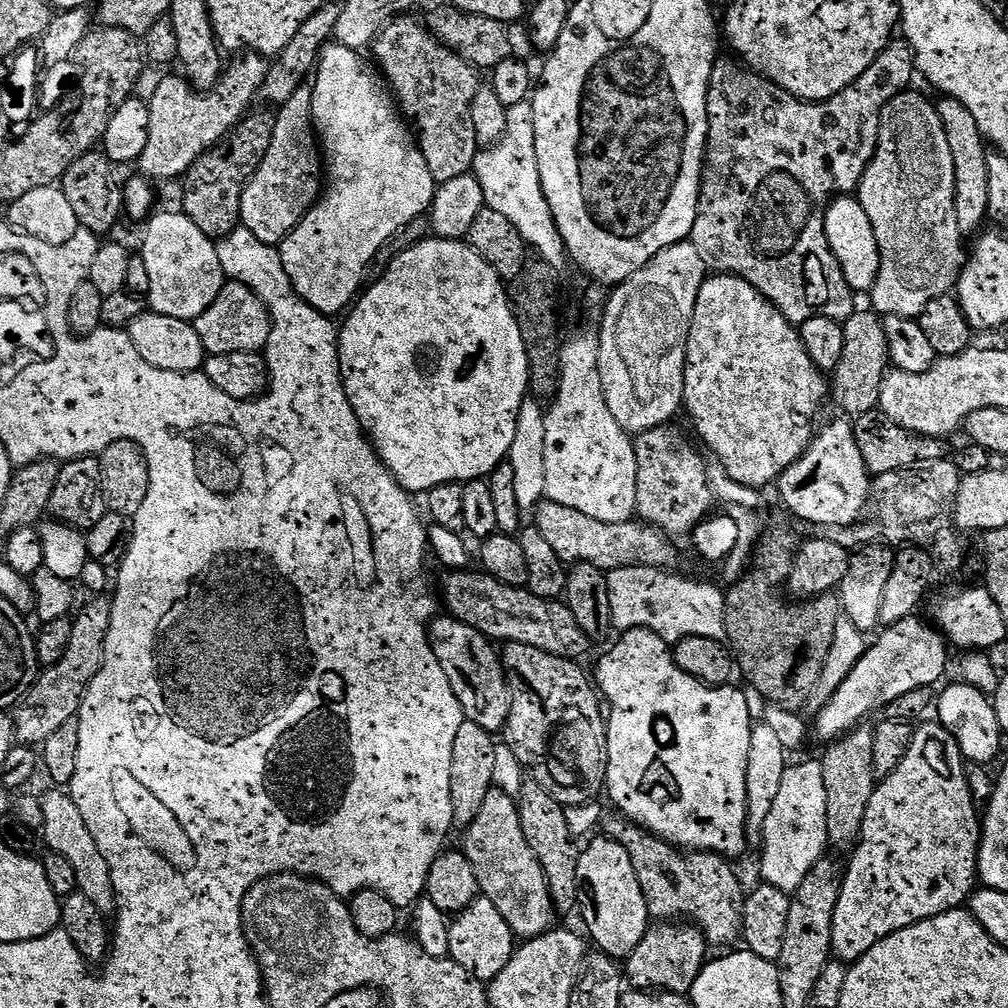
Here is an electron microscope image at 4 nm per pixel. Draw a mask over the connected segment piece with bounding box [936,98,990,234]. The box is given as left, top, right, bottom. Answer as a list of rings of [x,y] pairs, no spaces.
[[[941,99],[936,104],[938,118],[942,118],[942,126],[946,130],[946,138],[950,141],[950,154],[954,154],[954,214],[961,233],[979,233],[985,227],[984,220],[989,219],[989,196],[986,194],[986,158],[989,149],[981,136],[972,115],[957,100]]]

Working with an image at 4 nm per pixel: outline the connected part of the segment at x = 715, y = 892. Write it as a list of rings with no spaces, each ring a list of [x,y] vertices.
[[[627,818],[612,820],[606,829],[607,835],[626,846],[630,862],[634,862],[634,874],[638,874],[642,894],[646,898],[648,915],[656,922],[691,922],[704,933],[709,945],[732,944],[741,939],[744,926],[744,897],[746,888],[740,885],[740,876],[731,868],[729,861],[716,852],[694,852],[681,850],[669,844],[663,836],[645,831],[639,824]]]

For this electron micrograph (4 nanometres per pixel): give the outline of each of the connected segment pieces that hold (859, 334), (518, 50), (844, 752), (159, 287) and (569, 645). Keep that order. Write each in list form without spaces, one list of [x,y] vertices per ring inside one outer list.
[[[857,310],[851,318],[843,321],[846,342],[842,349],[842,359],[836,371],[830,376],[830,392],[836,396],[836,404],[843,415],[855,418],[867,412],[877,411],[880,407],[880,387],[890,371],[888,343],[881,317],[875,311]]]
[[[455,6],[436,8],[426,19],[426,27],[439,38],[447,48],[461,56],[467,64],[477,70],[490,70],[498,62],[507,60],[527,61],[534,49],[528,29],[523,23],[494,22],[494,18],[482,18],[478,14],[466,14]]]
[[[871,727],[853,728],[839,740],[827,745],[828,753],[819,761],[826,786],[826,830],[829,845],[848,848],[859,841],[866,806],[874,794],[878,777],[874,770],[874,731]]]
[[[183,211],[159,212],[149,217],[140,249],[150,279],[146,300],[151,311],[194,322],[217,300],[226,283],[216,244]]]
[[[452,570],[445,576],[442,604],[448,607],[447,615],[474,627],[492,642],[538,646],[546,654],[574,661],[587,654],[590,639],[564,602],[538,598],[527,587],[506,586],[483,570]]]

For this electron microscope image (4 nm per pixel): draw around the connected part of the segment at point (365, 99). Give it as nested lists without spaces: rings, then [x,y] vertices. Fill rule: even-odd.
[[[330,42],[320,51],[320,62],[311,85],[310,120],[326,161],[326,187],[300,225],[278,245],[284,269],[296,287],[296,293],[314,310],[329,318],[336,318],[340,311],[343,313],[357,299],[368,263],[381,255],[385,242],[391,236],[431,209],[438,187],[383,75],[360,56],[363,55],[359,51],[335,42]]]

